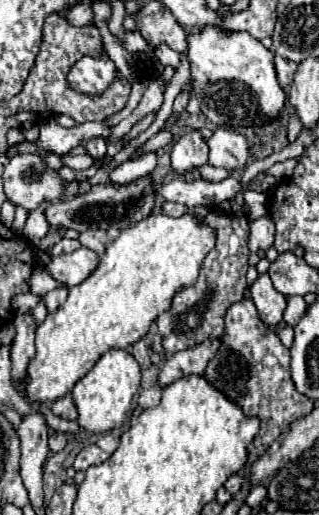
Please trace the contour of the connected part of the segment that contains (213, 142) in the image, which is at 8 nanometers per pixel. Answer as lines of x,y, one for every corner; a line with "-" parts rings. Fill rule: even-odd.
217,129
207,141
207,145
209,145
209,165
225,167
227,171
245,167
249,151
247,141
241,133
233,133
229,129

